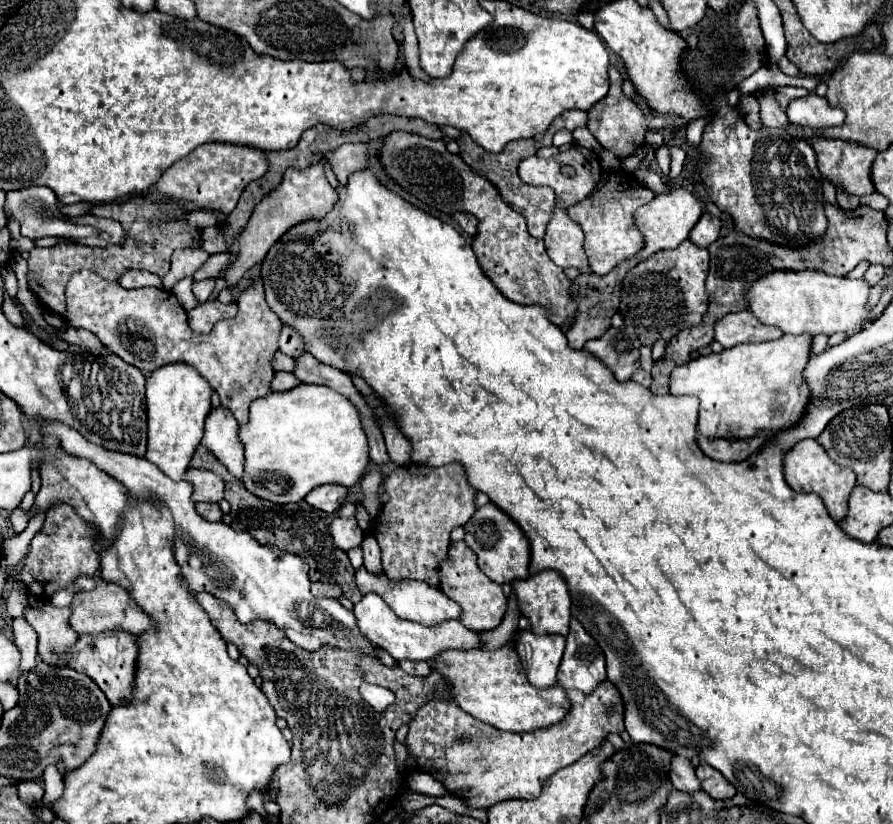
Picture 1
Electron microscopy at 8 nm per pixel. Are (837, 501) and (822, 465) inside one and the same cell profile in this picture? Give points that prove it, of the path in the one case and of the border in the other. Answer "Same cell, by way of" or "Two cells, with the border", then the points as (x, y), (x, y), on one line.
Same cell, by way of (829, 482), (824, 474)

